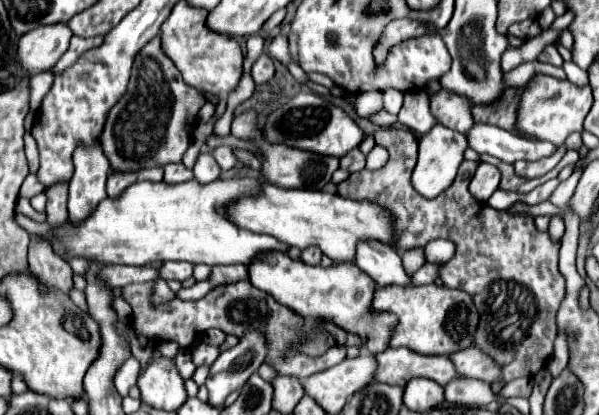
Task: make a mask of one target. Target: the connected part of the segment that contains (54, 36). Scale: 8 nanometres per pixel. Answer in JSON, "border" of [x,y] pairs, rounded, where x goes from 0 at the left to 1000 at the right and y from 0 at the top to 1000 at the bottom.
{"border":[[[110,58],[63,63],[40,82],[30,101],[30,145],[43,178],[80,173],[114,120],[120,77]]]}

